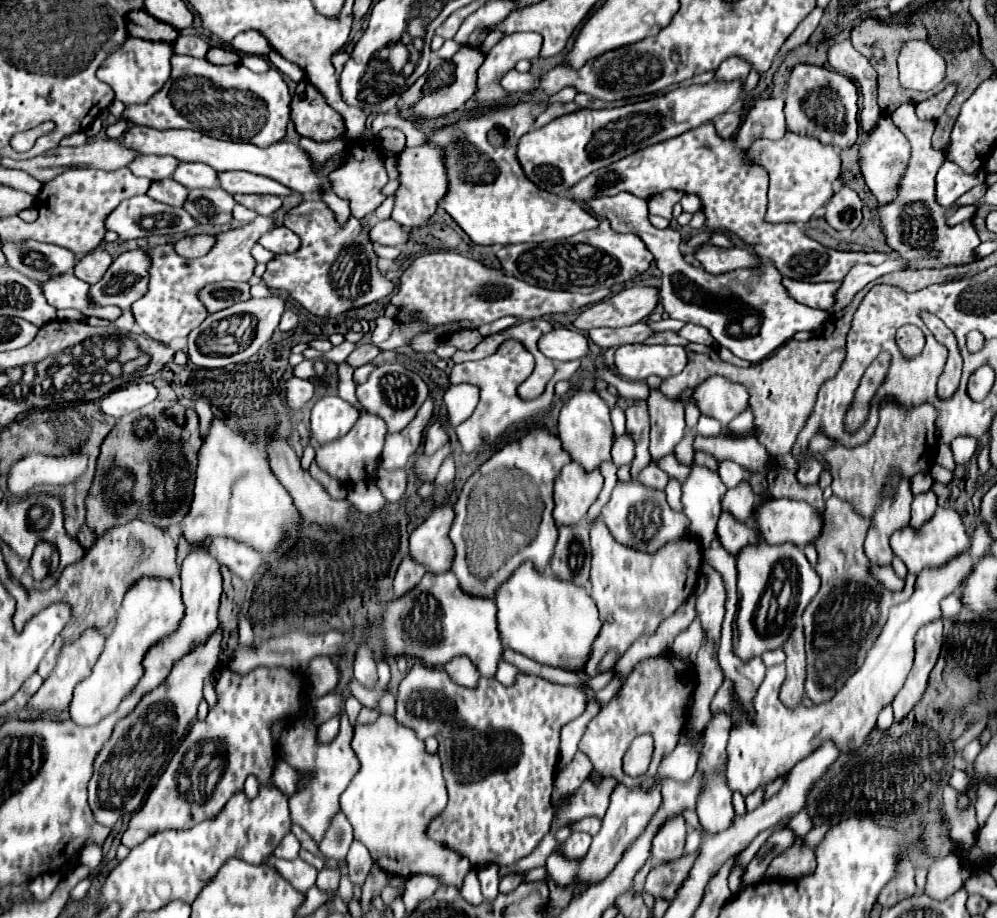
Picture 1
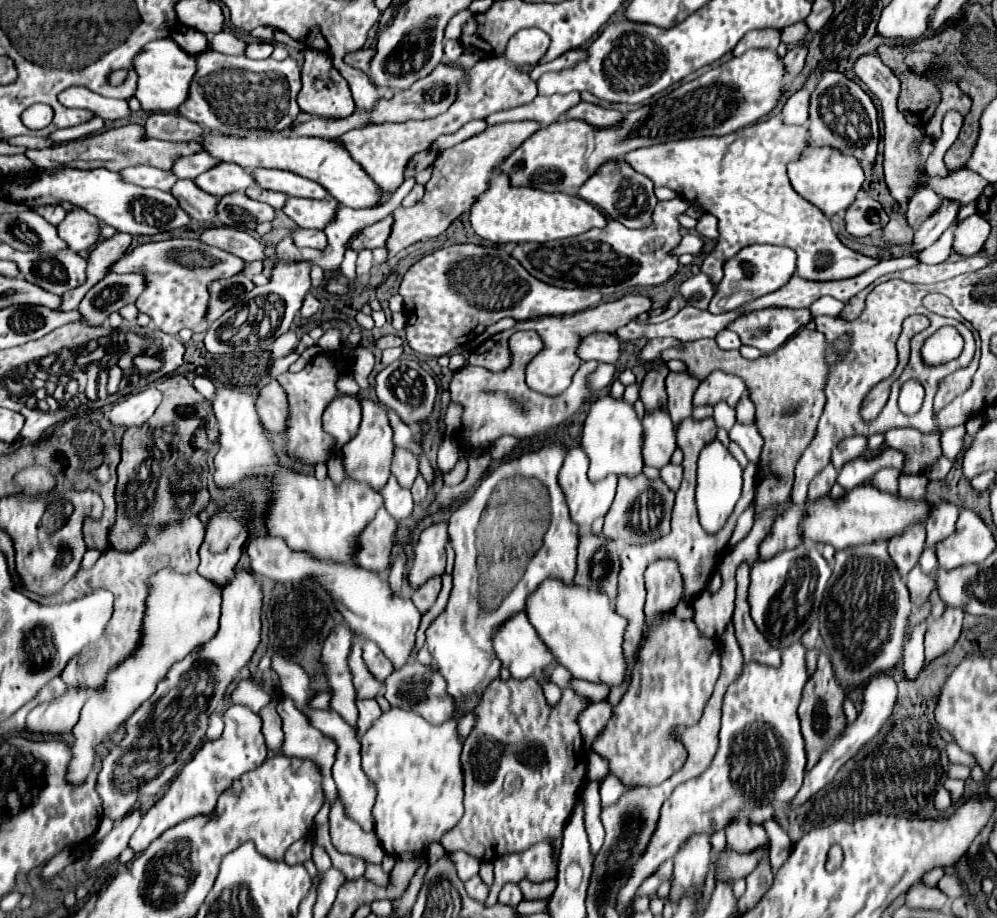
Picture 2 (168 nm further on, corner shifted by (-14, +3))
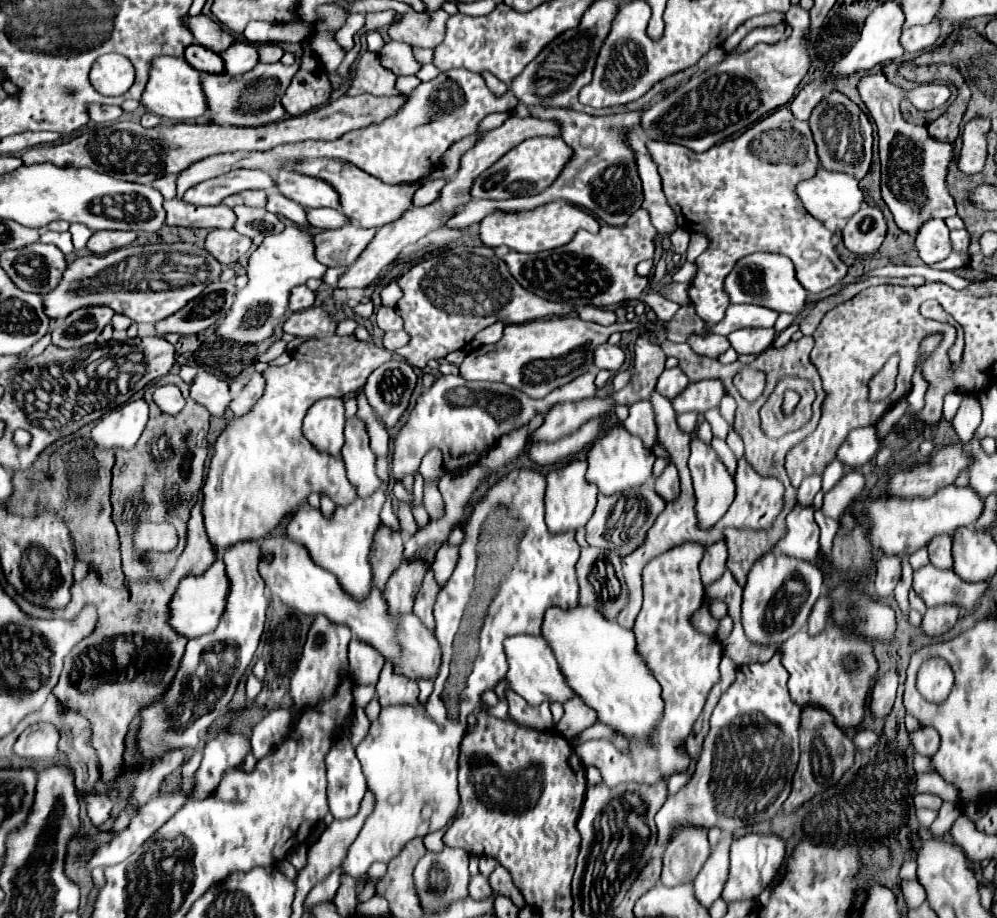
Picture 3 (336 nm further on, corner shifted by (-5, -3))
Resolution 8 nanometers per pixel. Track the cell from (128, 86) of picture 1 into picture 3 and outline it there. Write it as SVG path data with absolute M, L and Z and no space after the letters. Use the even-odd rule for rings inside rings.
M161 56L153 58L153 70L149 70L149 82L141 94L141 104L151 114L169 120L195 120L205 114L205 96L201 90L199 70L193 70L183 58Z

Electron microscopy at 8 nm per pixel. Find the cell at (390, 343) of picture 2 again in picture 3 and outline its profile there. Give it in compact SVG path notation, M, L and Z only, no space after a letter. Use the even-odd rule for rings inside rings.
M385 332L385 336L383 336L383 346L391 352L405 346L407 342L409 342L409 336L405 332Z

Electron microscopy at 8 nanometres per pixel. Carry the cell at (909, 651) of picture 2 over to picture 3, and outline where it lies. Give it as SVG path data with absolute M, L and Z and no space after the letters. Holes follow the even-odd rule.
M903 558L903 576L901 576L901 582L895 588L895 600L897 600L905 618L909 618L909 612L911 612L909 600L907 600L907 594L909 594L909 588L911 588L911 574L913 574L913 570L909 566L909 560Z

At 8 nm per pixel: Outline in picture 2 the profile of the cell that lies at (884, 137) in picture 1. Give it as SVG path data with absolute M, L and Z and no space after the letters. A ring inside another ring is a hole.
M920 188L920 192L916 192L910 198L910 204L906 208L908 224L914 230L918 230L920 222L924 222L926 218L930 218L940 208L940 202L942 202L942 198L936 192L932 192L930 188Z

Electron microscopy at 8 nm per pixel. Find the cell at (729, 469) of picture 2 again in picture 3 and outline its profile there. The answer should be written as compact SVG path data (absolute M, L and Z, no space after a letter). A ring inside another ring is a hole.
M699 438L691 442L689 470L693 478L693 488L695 488L697 526L701 526L701 530L709 530L713 524L717 524L725 516L725 510L731 506L733 494L735 494L735 482L733 482L733 476L725 470L725 464L717 458L717 452L713 450L713 446L701 442Z

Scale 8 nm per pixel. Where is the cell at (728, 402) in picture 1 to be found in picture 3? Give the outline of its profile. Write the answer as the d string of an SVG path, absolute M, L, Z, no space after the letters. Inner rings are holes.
M701 380L693 382L685 388L683 394L679 394L671 404L677 414L683 412L697 412L703 414L711 408L719 408L719 402L723 398L723 382L717 380Z

